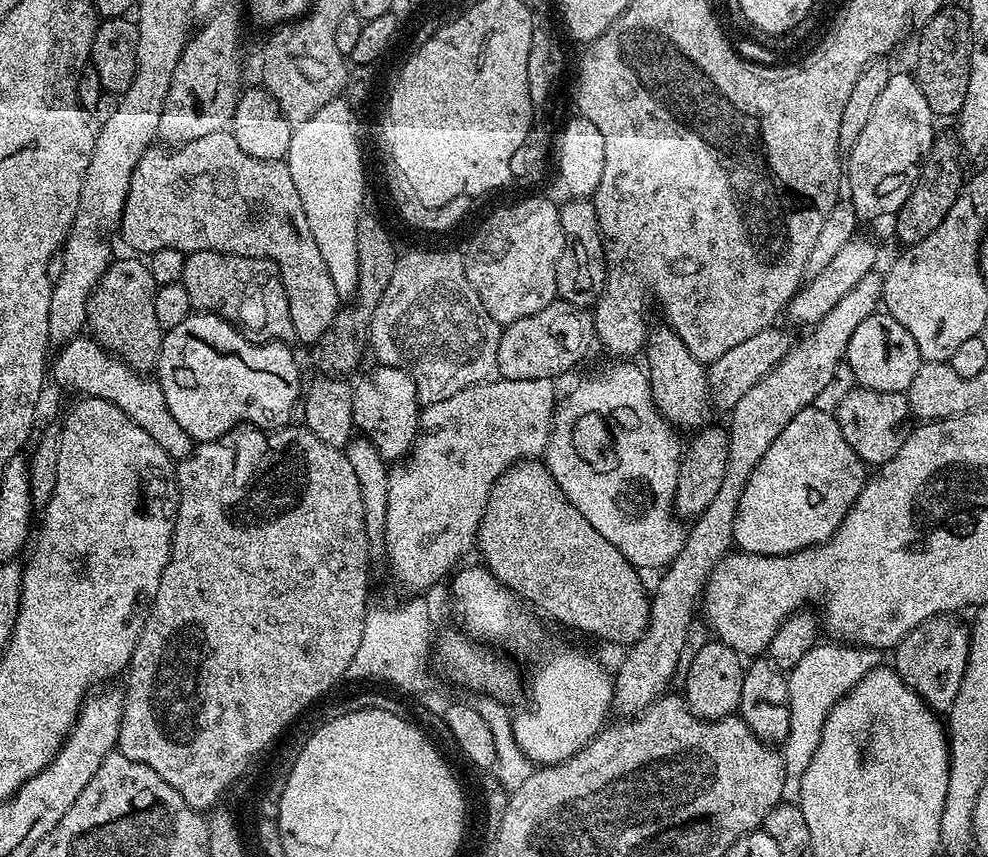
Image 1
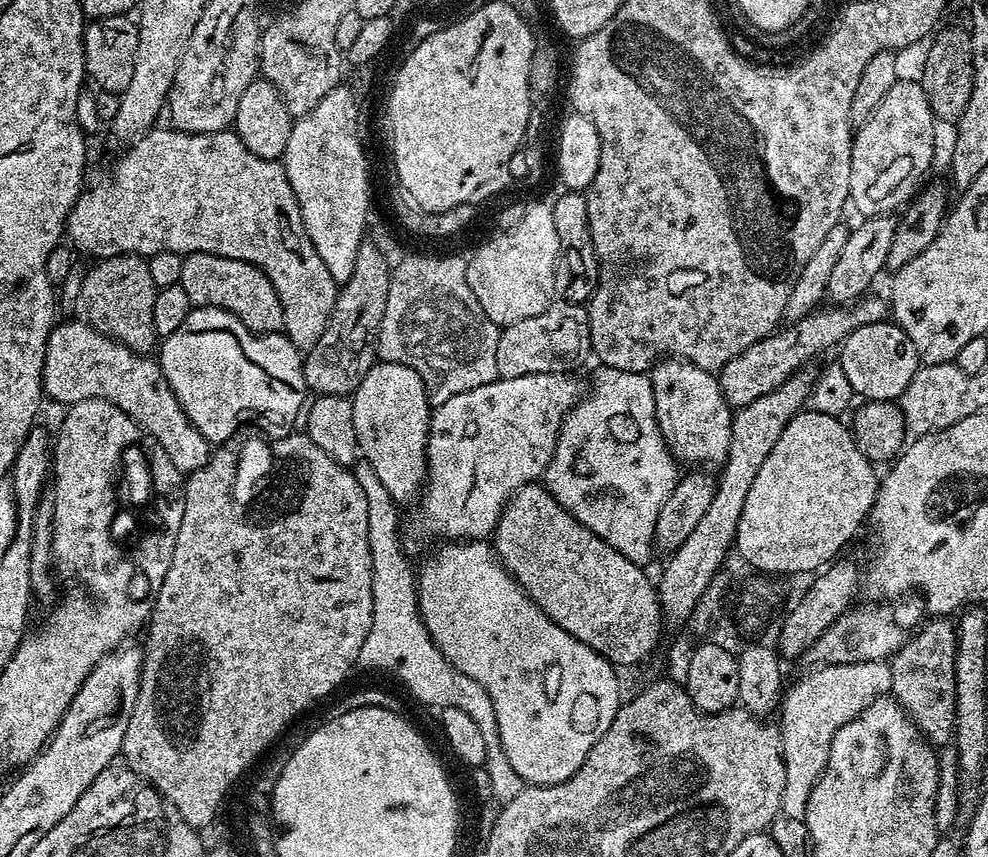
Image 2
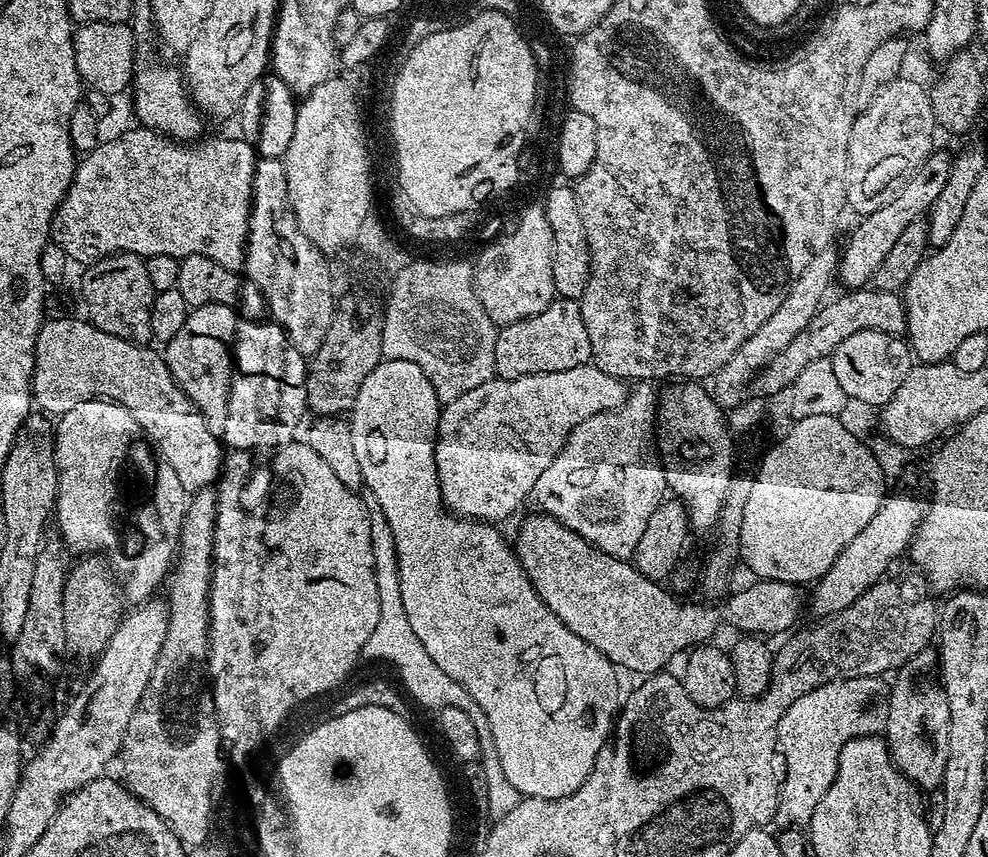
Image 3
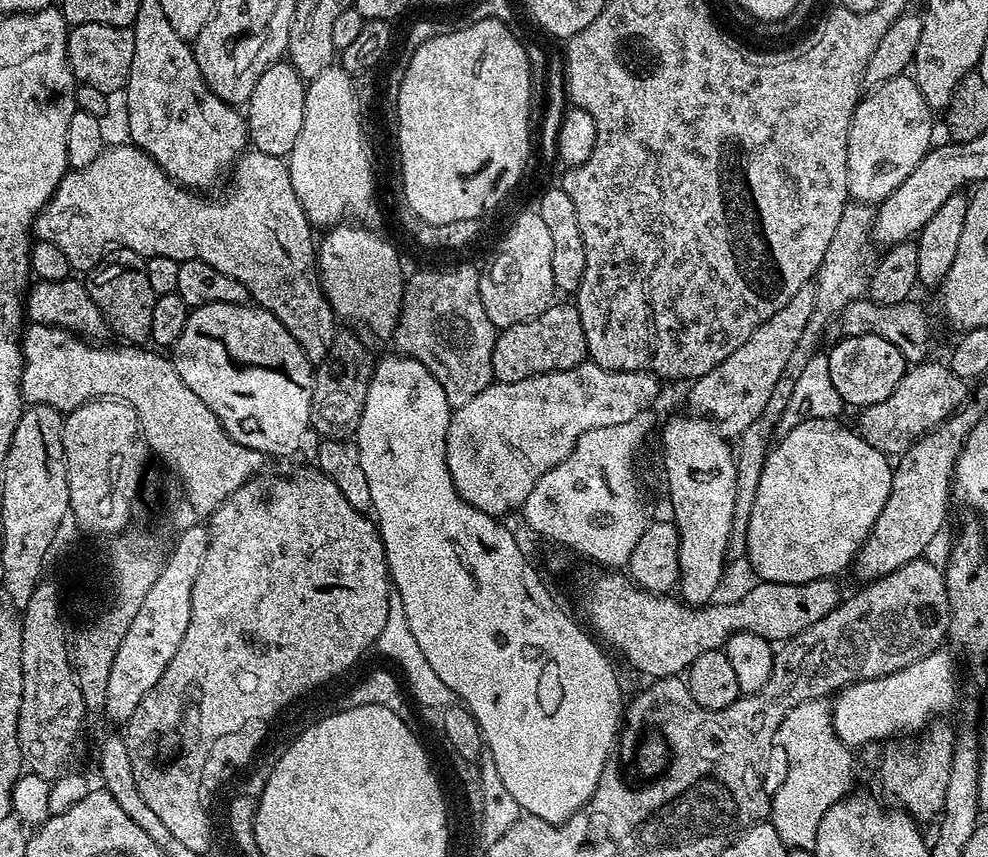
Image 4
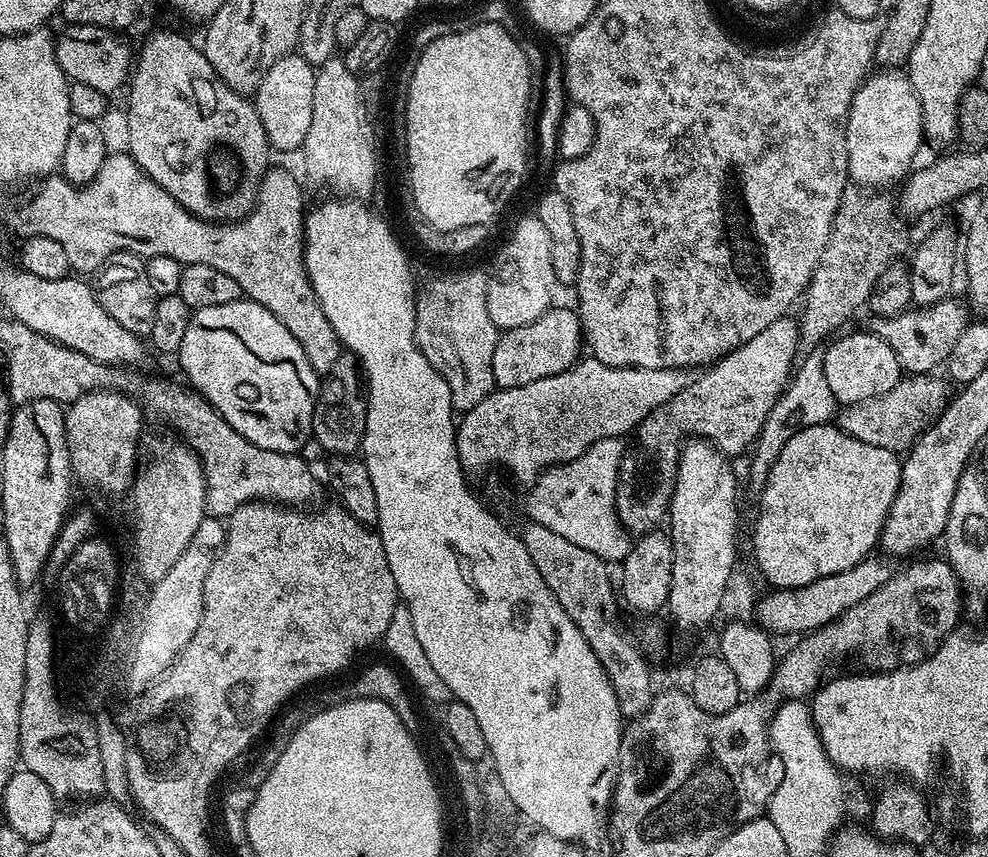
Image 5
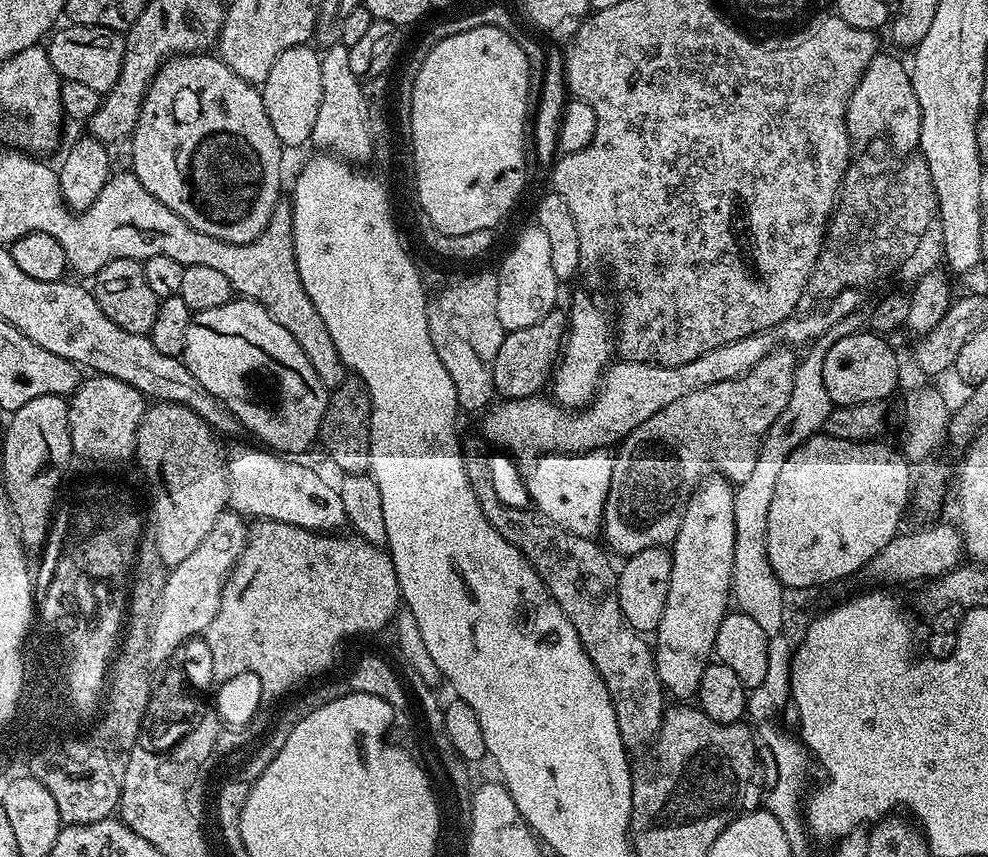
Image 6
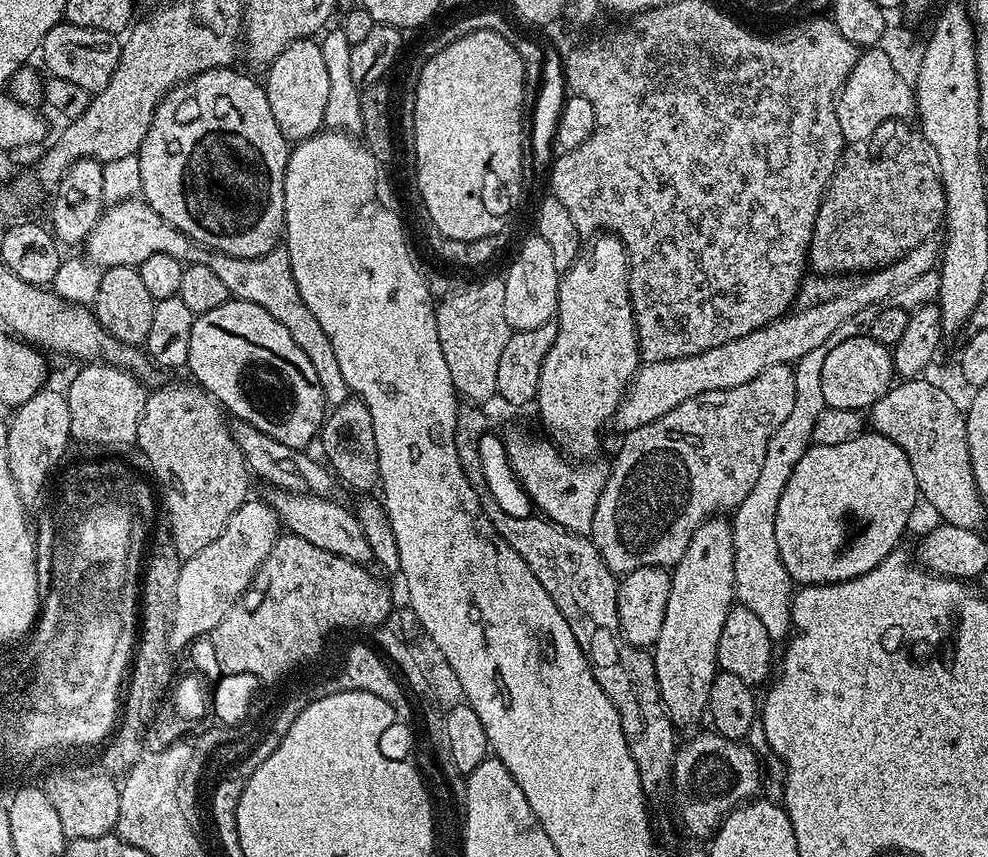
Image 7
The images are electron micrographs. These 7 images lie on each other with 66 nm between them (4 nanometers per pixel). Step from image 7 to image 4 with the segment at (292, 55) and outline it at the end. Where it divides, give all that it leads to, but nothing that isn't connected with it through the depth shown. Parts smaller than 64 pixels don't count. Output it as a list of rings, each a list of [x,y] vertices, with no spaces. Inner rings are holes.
[[[277,62],[268,67],[254,85],[254,94],[250,94],[246,105],[246,119],[248,121],[248,139],[251,147],[262,154],[270,154],[287,158],[294,150],[294,142],[298,142],[298,133],[302,130],[302,114],[306,114],[306,81],[298,74],[293,64]]]

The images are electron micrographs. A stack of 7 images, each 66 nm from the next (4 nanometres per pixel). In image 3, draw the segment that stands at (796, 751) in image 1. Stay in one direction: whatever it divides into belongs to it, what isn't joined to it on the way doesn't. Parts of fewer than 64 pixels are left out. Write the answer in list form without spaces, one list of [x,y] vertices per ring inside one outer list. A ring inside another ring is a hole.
[[[852,676],[849,680],[832,680],[828,684],[802,694],[798,702],[794,702],[782,714],[780,725],[776,731],[778,743],[786,758],[786,778],[782,782],[780,801],[776,811],[775,823],[781,829],[808,826],[812,823],[814,810],[818,810],[818,802],[822,802],[822,794],[830,790],[838,774],[838,754],[842,754],[842,746],[857,735],[856,723],[864,712],[868,700],[872,700],[880,692],[881,677],[878,676]]]

